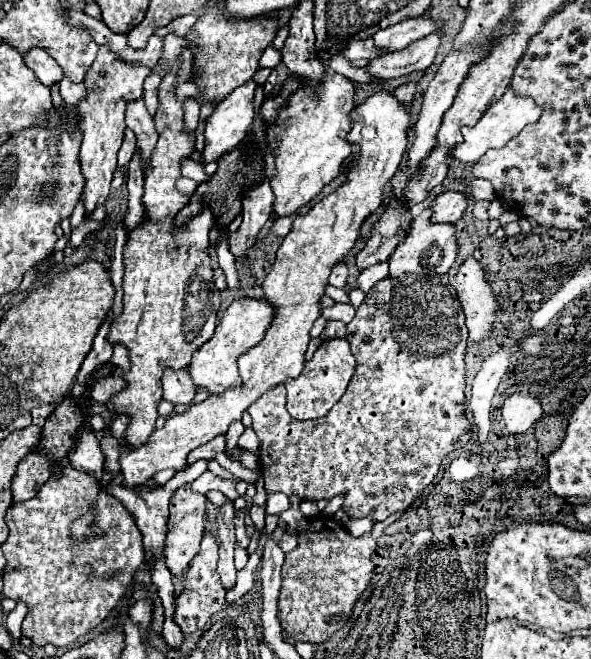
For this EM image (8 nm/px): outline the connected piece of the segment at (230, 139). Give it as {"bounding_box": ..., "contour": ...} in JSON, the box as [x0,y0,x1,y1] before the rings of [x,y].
{"bounding_box":[205,80,257,162],"contour":[[[249,80],[247,84],[235,88],[235,92],[231,92],[231,96],[215,108],[205,126],[205,162],[217,162],[223,152],[229,152],[247,136],[255,118],[255,88],[257,84]]]}

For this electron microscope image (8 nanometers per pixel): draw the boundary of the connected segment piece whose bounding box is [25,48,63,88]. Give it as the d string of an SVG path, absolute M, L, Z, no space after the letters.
M35 48L35 50L29 52L29 56L25 58L25 64L49 88L55 86L55 84L59 84L63 80L63 70L59 68L59 64L51 56L47 56L47 52L39 52L39 48Z

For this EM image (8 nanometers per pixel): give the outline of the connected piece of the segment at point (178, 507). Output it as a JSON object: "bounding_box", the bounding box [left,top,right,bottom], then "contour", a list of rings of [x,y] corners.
{"bounding_box":[163,484,205,574],"contour":[[[183,484],[171,498],[169,506],[169,520],[167,520],[167,538],[163,546],[163,556],[165,564],[171,570],[171,574],[183,574],[189,566],[189,562],[195,558],[199,552],[199,544],[203,538],[203,528],[205,528],[205,496],[199,496],[197,492],[191,490],[191,484]]]}

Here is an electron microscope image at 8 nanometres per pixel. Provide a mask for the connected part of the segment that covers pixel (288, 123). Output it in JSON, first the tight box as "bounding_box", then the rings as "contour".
{"bounding_box":[267,74,359,216],"contour":[[[325,74],[315,88],[299,88],[287,100],[277,122],[267,130],[267,144],[273,148],[277,176],[271,180],[275,194],[275,216],[291,216],[303,208],[315,192],[319,194],[325,184],[339,176],[341,164],[351,154],[359,152],[347,140],[351,130],[349,112],[355,108],[355,84],[343,74]]]}

